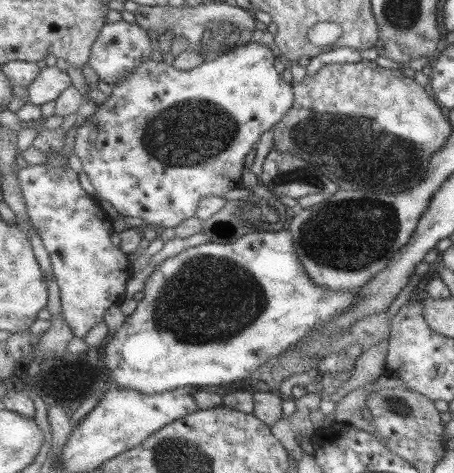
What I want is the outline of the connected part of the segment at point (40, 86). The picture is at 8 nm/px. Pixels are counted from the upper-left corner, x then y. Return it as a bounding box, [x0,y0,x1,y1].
[27,65,71,106]

